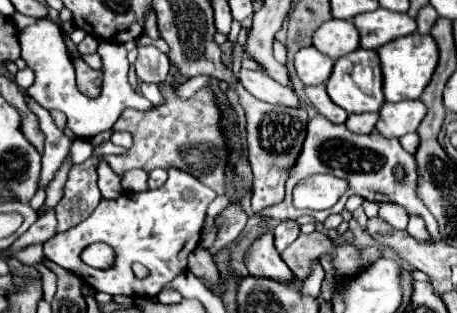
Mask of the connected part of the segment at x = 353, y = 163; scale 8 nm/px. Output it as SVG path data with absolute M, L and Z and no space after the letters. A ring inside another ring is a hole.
M315 114L309 120L309 128L307 128L307 138L303 144L303 152L297 158L297 164L289 170L289 180L287 180L287 194L285 200L277 206L271 206L269 210L265 210L263 214L267 214L267 218L271 216L271 220L275 222L283 222L283 220L297 220L303 214L313 216L317 222L323 222L329 214L339 214L345 208L345 202L349 196L361 196L365 200L373 200L373 202L395 202L401 204L407 212L411 214L419 214L425 220L425 228L431 234L433 240L439 240L439 230L437 230L437 220L433 218L433 214L425 208L425 204L421 202L421 198L417 196L417 162L415 158L405 152L399 144L397 138L385 138L379 132L371 132L371 134L353 134L347 130L345 124L333 124L329 120L325 120L325 116ZM397 164L403 164L405 168L405 180L403 182L395 182L393 176L393 168ZM313 174L333 174L339 178L345 178L349 182L349 190L347 194L341 196L341 200L335 204L335 208L329 210L297 210L291 202L291 192L293 188L307 176Z

